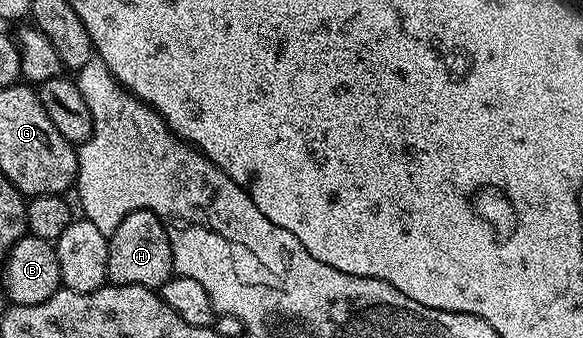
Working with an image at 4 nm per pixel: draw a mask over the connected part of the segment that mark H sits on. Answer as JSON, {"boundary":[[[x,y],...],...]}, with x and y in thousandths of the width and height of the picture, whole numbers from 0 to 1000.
{"boundary":[[[249,618],[218,630],[185,701],[185,831],[196,843],[242,843],[273,858],[295,817],[295,746],[280,660]]]}

